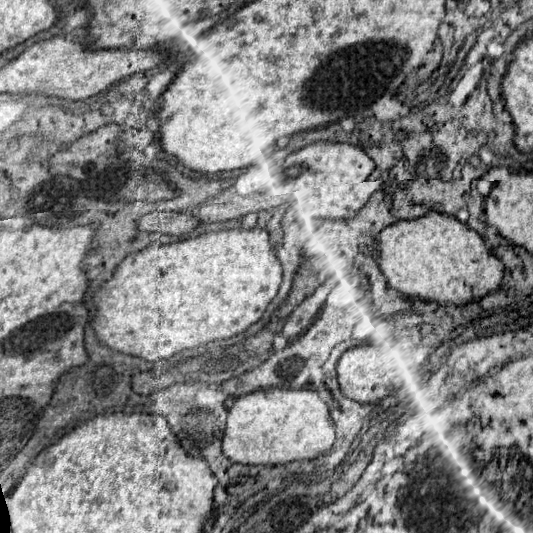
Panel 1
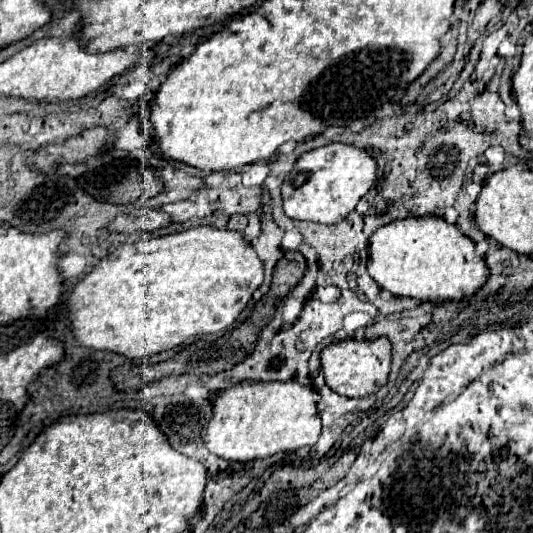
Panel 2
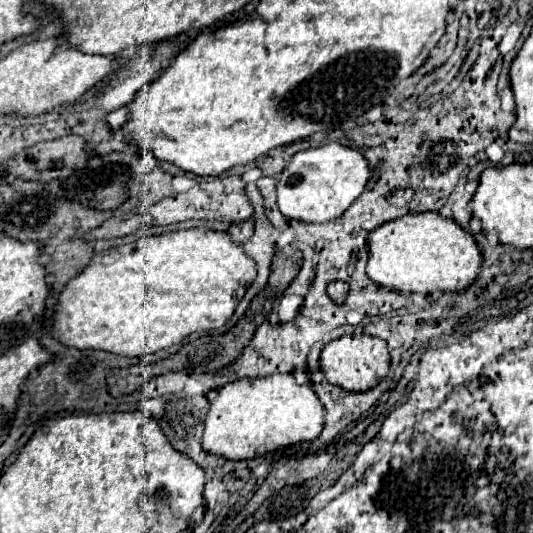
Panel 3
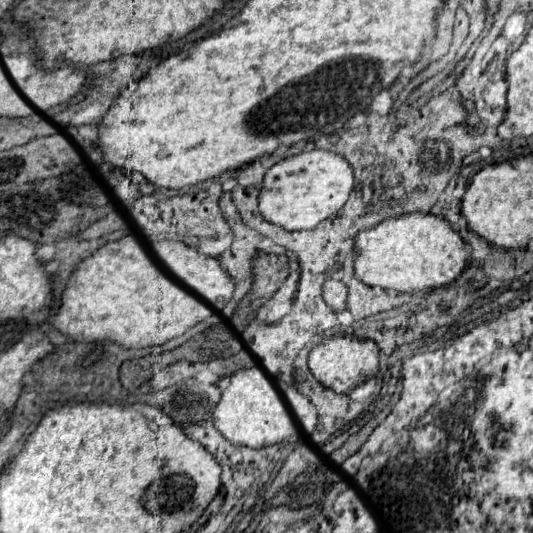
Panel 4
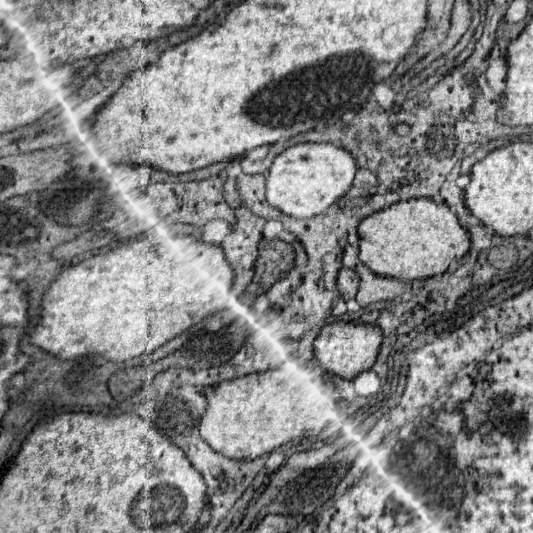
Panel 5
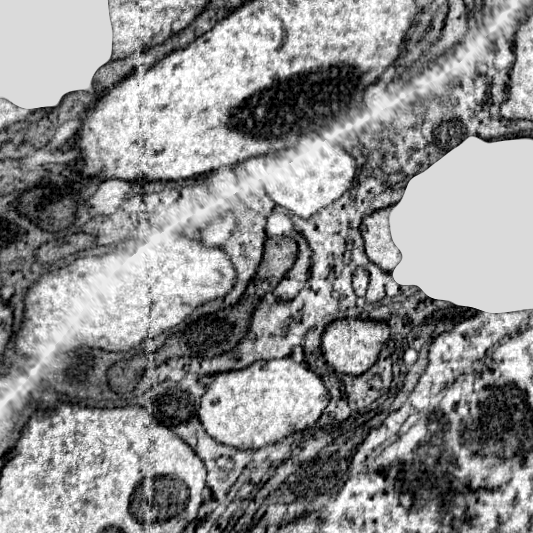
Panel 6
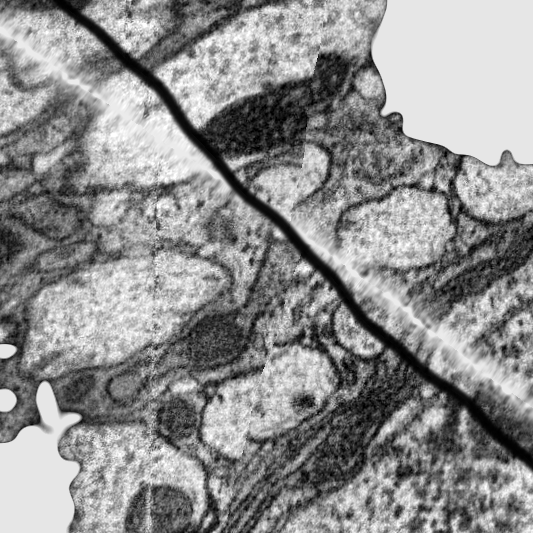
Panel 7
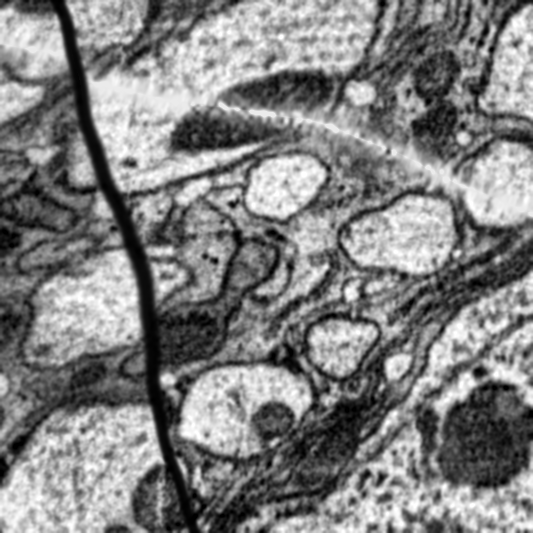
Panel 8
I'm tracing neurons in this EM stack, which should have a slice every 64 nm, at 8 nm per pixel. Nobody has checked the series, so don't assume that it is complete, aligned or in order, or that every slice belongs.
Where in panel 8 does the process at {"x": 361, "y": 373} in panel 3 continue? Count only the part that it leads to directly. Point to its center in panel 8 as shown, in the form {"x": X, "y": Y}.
{"x": 337, "y": 345}

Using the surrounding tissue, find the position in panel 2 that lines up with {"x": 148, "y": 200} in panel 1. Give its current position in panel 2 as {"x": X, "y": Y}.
{"x": 155, "y": 194}

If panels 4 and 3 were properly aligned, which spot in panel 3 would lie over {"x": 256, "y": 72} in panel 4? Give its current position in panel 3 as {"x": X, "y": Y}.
{"x": 269, "y": 63}

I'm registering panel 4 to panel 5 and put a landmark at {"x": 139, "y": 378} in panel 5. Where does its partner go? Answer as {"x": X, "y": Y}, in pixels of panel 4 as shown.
{"x": 148, "y": 366}

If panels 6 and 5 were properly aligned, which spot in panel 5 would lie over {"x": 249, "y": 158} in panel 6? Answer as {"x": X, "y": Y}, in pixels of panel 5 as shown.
{"x": 250, "y": 149}

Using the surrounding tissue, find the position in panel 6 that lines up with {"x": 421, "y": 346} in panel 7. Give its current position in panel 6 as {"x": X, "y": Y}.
{"x": 426, "y": 340}

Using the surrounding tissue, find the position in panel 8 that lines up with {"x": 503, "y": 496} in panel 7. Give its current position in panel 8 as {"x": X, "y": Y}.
{"x": 479, "y": 518}

